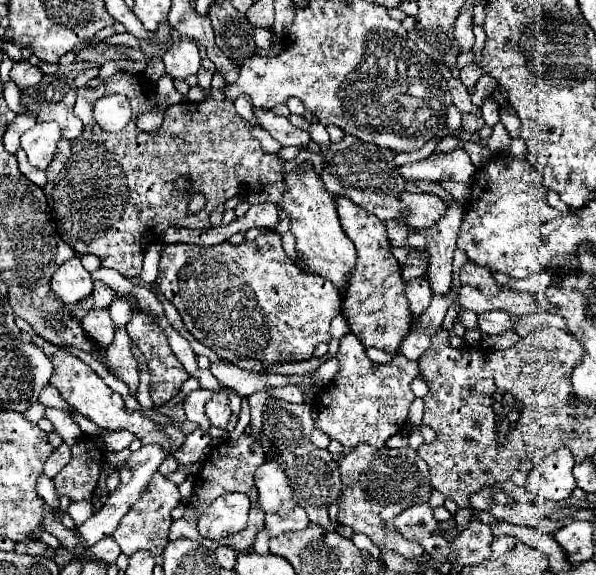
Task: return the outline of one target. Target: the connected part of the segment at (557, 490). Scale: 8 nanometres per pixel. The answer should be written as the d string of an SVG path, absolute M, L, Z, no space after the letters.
M560 448L548 458L534 464L528 474L528 490L550 500L566 500L576 488L572 468L574 458L570 450Z

